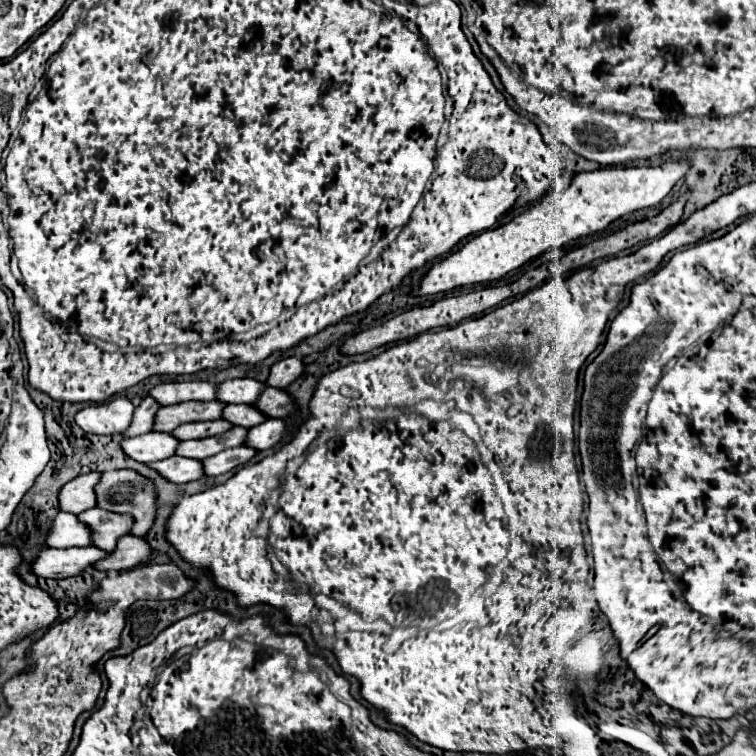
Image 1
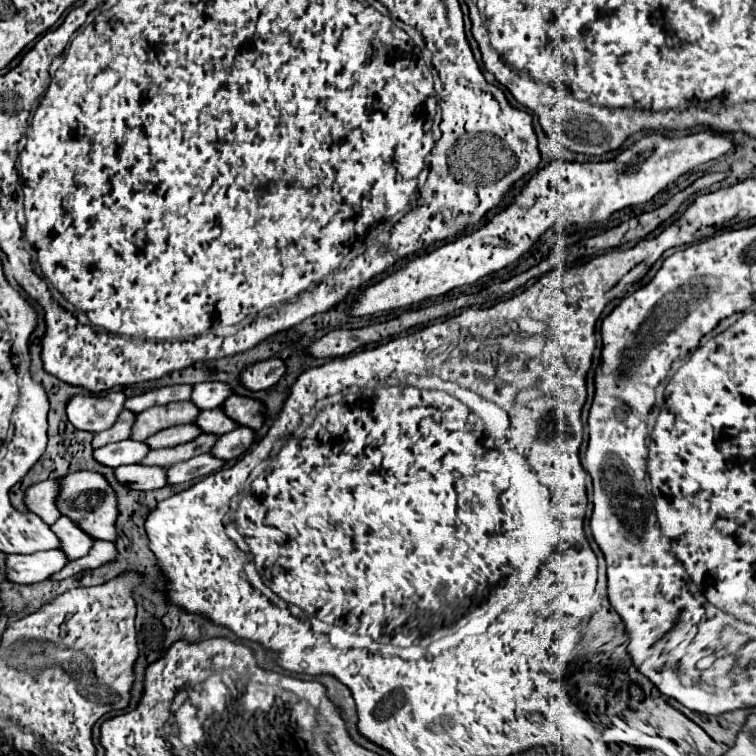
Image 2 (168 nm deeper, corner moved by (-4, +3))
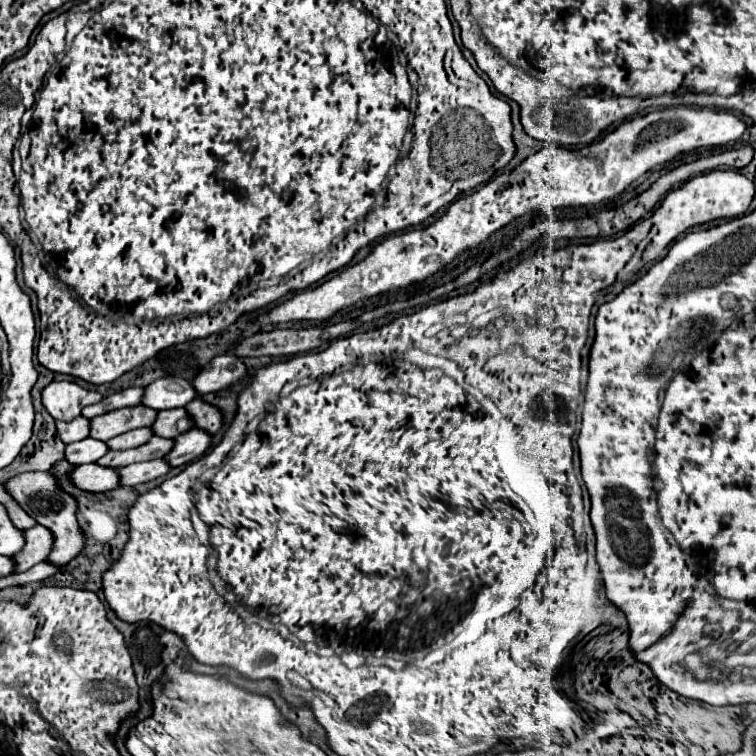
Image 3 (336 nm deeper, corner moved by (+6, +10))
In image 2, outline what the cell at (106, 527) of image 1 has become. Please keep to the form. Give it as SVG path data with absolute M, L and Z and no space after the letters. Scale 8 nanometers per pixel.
M60 517L52 527L54 527L54 533L60 537L60 541L62 541L60 547L70 557L70 561L84 557L94 545L94 537L90 537L90 535L86 535L86 531L78 529L78 523L70 521L70 517Z

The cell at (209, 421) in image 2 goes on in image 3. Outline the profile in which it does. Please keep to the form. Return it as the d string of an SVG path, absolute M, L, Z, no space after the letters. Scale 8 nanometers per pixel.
M176 408L176 410L160 410L156 416L156 422L152 424L152 432L154 436L160 438L174 438L182 432L188 432L192 428L190 416L186 414L186 410Z

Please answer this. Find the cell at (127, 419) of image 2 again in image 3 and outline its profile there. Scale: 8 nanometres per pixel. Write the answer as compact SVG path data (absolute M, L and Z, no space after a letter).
M74 418L72 422L56 422L56 434L64 444L84 440L88 436L88 418Z

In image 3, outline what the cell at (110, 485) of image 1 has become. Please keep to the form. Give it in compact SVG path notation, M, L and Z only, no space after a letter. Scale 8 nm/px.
M24 472L24 474L18 474L18 476L10 478L4 484L4 488L20 504L20 508L24 508L26 514L30 514L38 524L52 530L52 536L56 538L56 542L52 546L52 554L48 554L48 558L46 558L48 564L62 566L62 564L70 562L74 556L78 556L82 552L84 534L82 534L82 530L76 522L76 502L74 502L72 496L68 496L66 492L62 492L56 486L56 478L50 476L50 472Z

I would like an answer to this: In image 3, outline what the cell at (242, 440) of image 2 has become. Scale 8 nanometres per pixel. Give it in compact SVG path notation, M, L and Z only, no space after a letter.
M188 430L184 434L178 434L174 438L174 446L172 450L164 456L164 460L168 462L168 466L176 468L176 466L184 466L190 464L192 460L198 460L210 446L212 436L206 434L204 430Z

